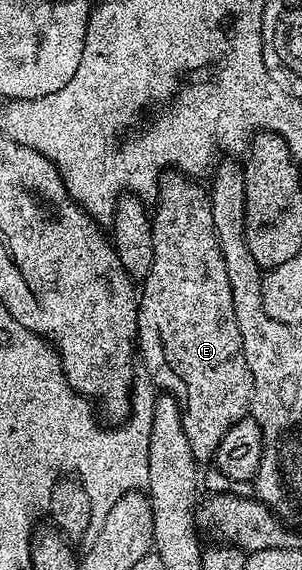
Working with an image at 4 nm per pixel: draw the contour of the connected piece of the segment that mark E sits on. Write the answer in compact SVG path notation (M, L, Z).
M168 169L159 176L159 194L157 202L153 207L153 218L151 221L151 232L153 233L153 269L146 279L141 283L141 294L138 296L139 312L137 313L137 325L139 326L139 337L137 340L137 351L141 356L141 367L149 376L152 383L159 389L171 389L175 379L183 386L181 394L181 425L185 429L185 437L189 437L189 449L193 449L196 460L214 460L215 450L221 445L221 441L237 421L248 418L251 410L251 395L253 393L253 377L249 373L249 365L245 361L245 353L241 345L241 329L237 329L237 317L233 313L233 293L229 285L229 276L225 274L225 257L221 253L221 245L215 236L213 225L213 209L211 208L211 196L206 190L198 187L194 178L188 177L178 169Z

